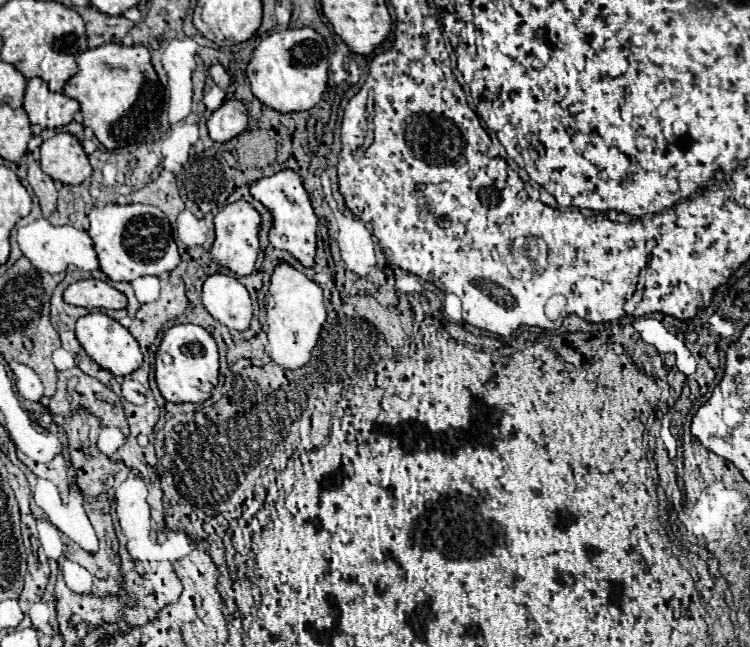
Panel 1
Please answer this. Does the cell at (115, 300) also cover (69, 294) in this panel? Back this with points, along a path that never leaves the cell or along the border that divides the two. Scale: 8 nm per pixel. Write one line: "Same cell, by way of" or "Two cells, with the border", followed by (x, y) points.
Same cell, by way of (92, 298)

